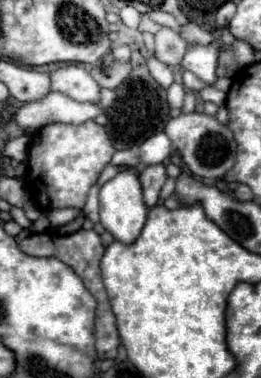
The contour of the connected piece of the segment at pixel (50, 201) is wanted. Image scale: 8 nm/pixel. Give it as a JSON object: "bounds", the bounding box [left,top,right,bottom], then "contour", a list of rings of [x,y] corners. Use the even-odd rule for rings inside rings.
{"bounds":[28,121,114,209],"contour":[[[86,121],[82,125],[46,125],[32,135],[28,153],[28,181],[34,187],[34,199],[46,207],[82,209],[90,187],[98,181],[102,169],[114,155],[114,145],[102,125]]]}

